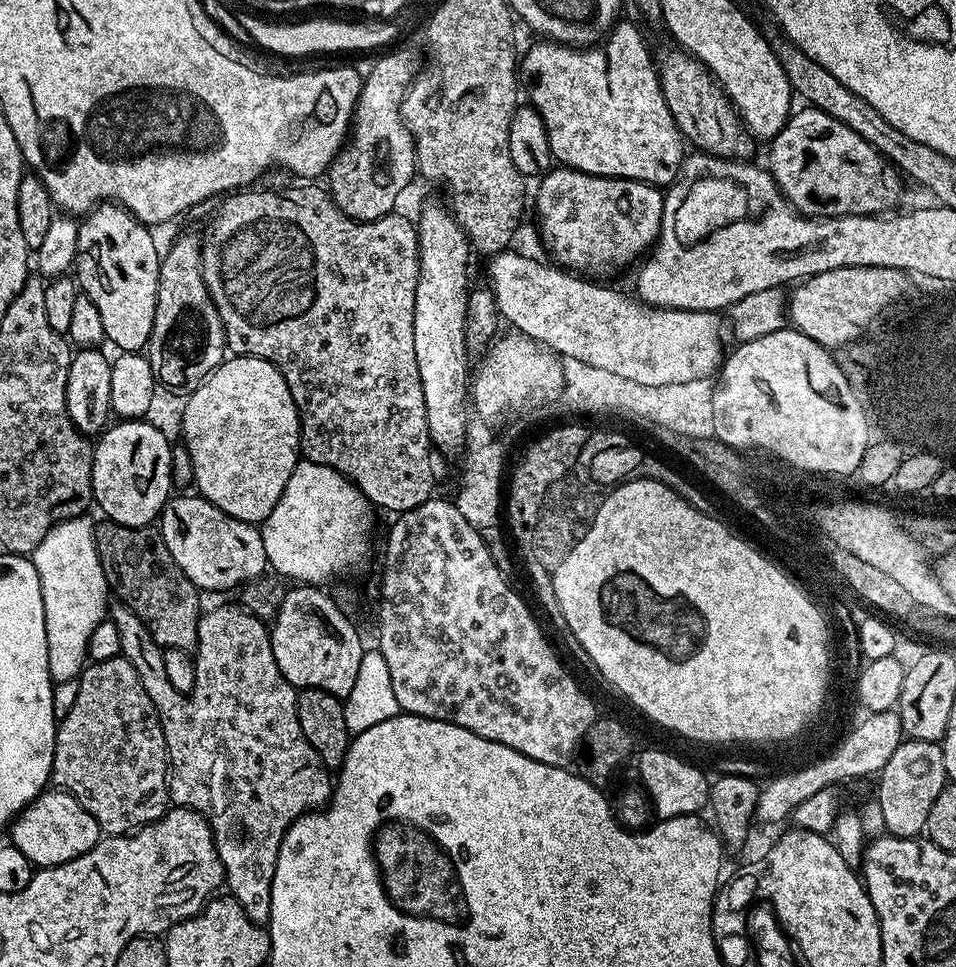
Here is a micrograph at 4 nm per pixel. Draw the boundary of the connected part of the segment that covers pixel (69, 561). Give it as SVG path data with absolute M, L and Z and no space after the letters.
M88 514L75 516L55 524L30 556L42 586L47 665L56 684L75 681L79 677L87 661L94 627L106 618L108 612L110 589L98 558L96 522L90 517Z

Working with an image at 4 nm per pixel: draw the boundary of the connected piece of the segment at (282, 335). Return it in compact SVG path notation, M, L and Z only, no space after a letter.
M323 187L320 188L284 188L281 192L252 192L256 190L240 190L235 194L229 195L228 200L216 212L216 217L212 220L212 225L208 228L208 233L203 233L202 247L200 250L200 269L204 275L206 286L210 290L210 298L222 318L222 326L226 337L226 344L229 349L237 356L257 356L266 358L286 378L286 386L290 386L290 394L296 403L296 409L300 411L300 451L303 459L314 462L315 464L325 464L348 477L353 484L359 488L361 494L367 498L369 505L385 508L391 514L399 514L406 510L414 510L422 506L422 502L433 499L432 492L432 464L428 459L434 456L434 449L428 438L428 423L426 422L426 406L424 405L424 395L422 394L422 378L418 378L418 362L414 358L414 294L418 290L418 274L420 273L420 238L418 228L415 223L412 224L404 216L389 214L378 218L361 222L352 220L344 211L332 200L331 195Z

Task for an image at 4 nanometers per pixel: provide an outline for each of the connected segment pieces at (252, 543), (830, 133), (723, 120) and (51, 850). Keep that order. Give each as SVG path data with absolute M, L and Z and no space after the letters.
M198 494L191 495L169 499L159 517L158 532L192 584L205 593L218 592L263 577L260 575L267 571L269 563L260 528L218 510Z
M811 106L801 107L788 117L788 123L777 136L773 136L768 148L766 167L772 173L774 182L780 187L780 193L801 216L823 218L826 216L871 216L884 214L900 200L901 173L895 164L887 163L870 142L866 142L850 126L830 118L822 110Z
M673 48L658 62L660 89L663 100L675 118L676 127L681 135L699 151L712 156L725 156L728 159L749 159L755 141L744 127L739 113L724 89L712 77L712 73L700 60L696 60L683 49Z
M45 790L12 821L11 847L16 848L34 866L52 868L86 854L102 839L98 822L69 792Z

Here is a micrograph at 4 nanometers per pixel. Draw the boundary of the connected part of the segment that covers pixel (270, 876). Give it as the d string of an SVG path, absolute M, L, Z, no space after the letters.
M116 602L111 605L110 618L118 626L118 634L122 637L122 654L138 670L138 678L142 678L142 686L146 686L146 694L150 694L150 702L154 702L160 725L164 731L166 746L168 747L168 763L170 765L168 790L171 803L182 808L192 808L207 820L212 828L212 837L216 843L218 858L224 867L224 884L226 888L229 888L227 891L230 893L231 899L240 903L242 910L250 918L250 922L264 926L267 925L268 919L270 919L270 894L274 882L274 866L278 862L278 850L282 846L282 838L289 826L300 816L327 805L332 798L334 780L329 769L325 768L324 763L318 758L314 746L310 746L310 742L306 742L306 738L302 734L302 726L298 726L297 689L293 688L290 681L284 677L282 670L278 670L278 662L274 662L269 625L261 617L245 610L243 607L240 608L212 608L209 612L207 609L201 615L198 622L198 638L194 649L196 677L194 678L194 690L190 694L179 692L174 690L174 686L170 686L170 678L166 678L166 662L164 661L163 651L160 645L154 642L150 630L141 622L138 614L130 611L125 604Z

